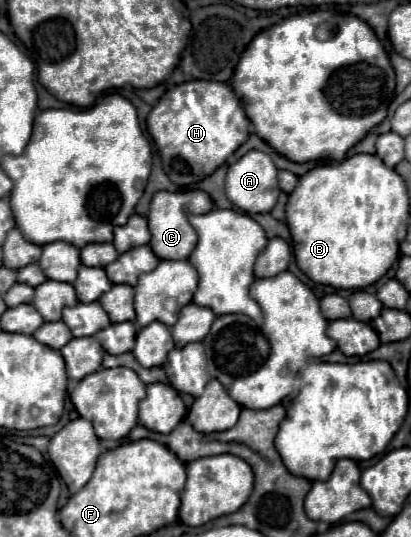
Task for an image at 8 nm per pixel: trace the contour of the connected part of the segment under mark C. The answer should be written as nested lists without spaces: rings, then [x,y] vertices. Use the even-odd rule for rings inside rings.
[[[159,191],[159,193],[155,193],[151,207],[149,207],[149,215],[147,215],[149,231],[151,231],[149,245],[155,251],[155,255],[159,259],[187,259],[197,243],[197,235],[195,235],[191,223],[187,221],[187,213],[199,215],[199,213],[207,213],[211,209],[213,209],[213,201],[203,191],[177,191],[177,193]]]

